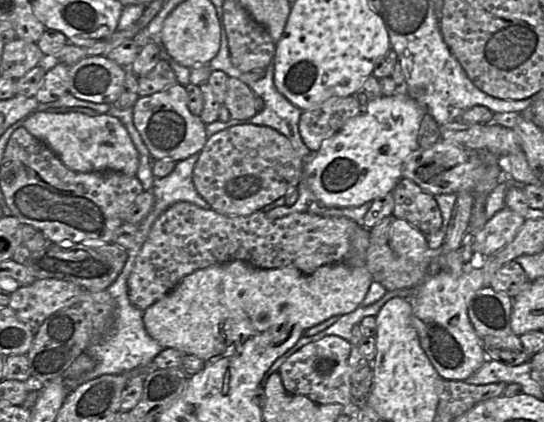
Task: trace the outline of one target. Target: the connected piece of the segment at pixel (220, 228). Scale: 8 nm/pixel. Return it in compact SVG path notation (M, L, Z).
M176 202L151 227L127 281L128 297L132 305L145 311L185 276L234 260L262 269L293 266L309 275L323 265L347 261L358 225L346 217L311 213L292 213L278 219L268 218L263 210L250 215L224 215L191 202Z

